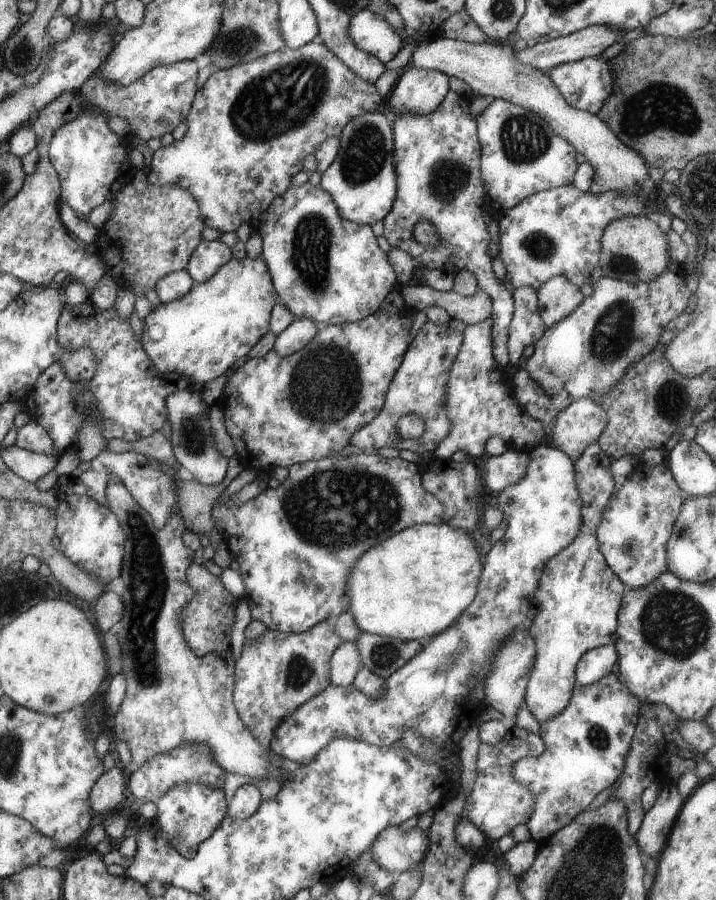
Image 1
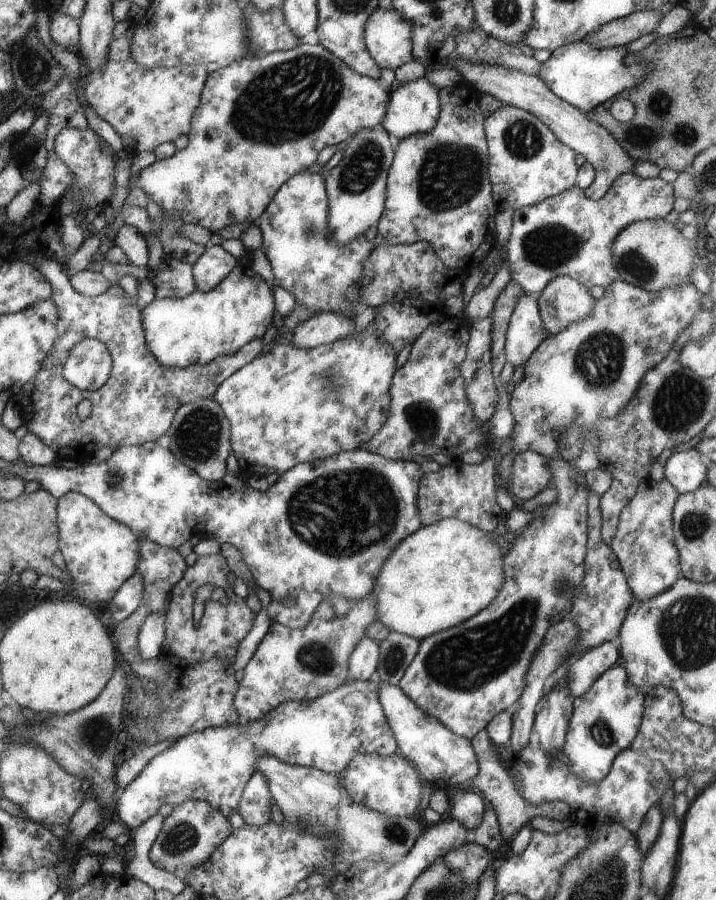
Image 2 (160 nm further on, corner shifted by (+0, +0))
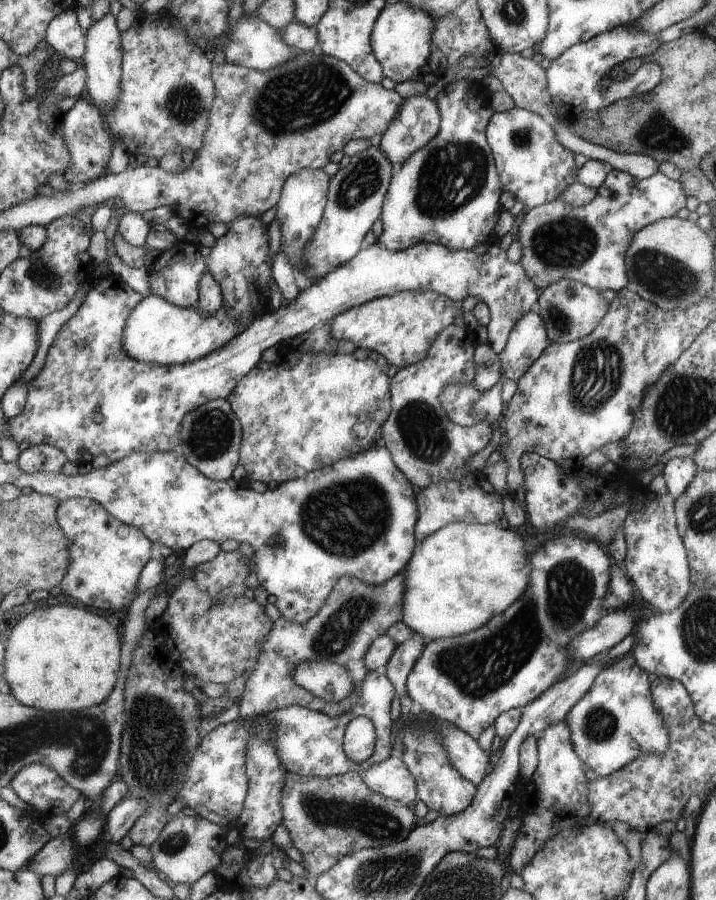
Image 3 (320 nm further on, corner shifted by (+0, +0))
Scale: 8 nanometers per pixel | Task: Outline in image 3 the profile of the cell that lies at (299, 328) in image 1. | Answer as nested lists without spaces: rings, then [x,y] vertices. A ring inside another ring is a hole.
[[[402,291],[392,296],[380,297],[348,309],[326,323],[331,326],[332,336],[336,340],[350,340],[357,348],[376,351],[384,358],[387,358],[388,362],[391,362],[394,366],[404,368],[427,357],[436,337],[439,337],[439,334],[444,329],[447,329],[448,326],[454,324],[460,305],[461,303],[457,303],[451,298],[434,291]]]

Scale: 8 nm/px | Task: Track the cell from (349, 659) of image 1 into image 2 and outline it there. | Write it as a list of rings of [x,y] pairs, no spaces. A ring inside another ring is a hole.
[[[366,636],[356,645],[348,661],[352,680],[368,680],[375,676],[381,655],[379,644],[372,637]]]

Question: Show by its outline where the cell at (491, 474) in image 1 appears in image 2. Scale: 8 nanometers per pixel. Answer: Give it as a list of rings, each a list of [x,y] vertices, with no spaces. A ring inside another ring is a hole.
[[[534,451],[517,454],[513,462],[512,476],[506,488],[521,503],[534,498],[544,488],[552,486],[552,471],[548,461]]]

